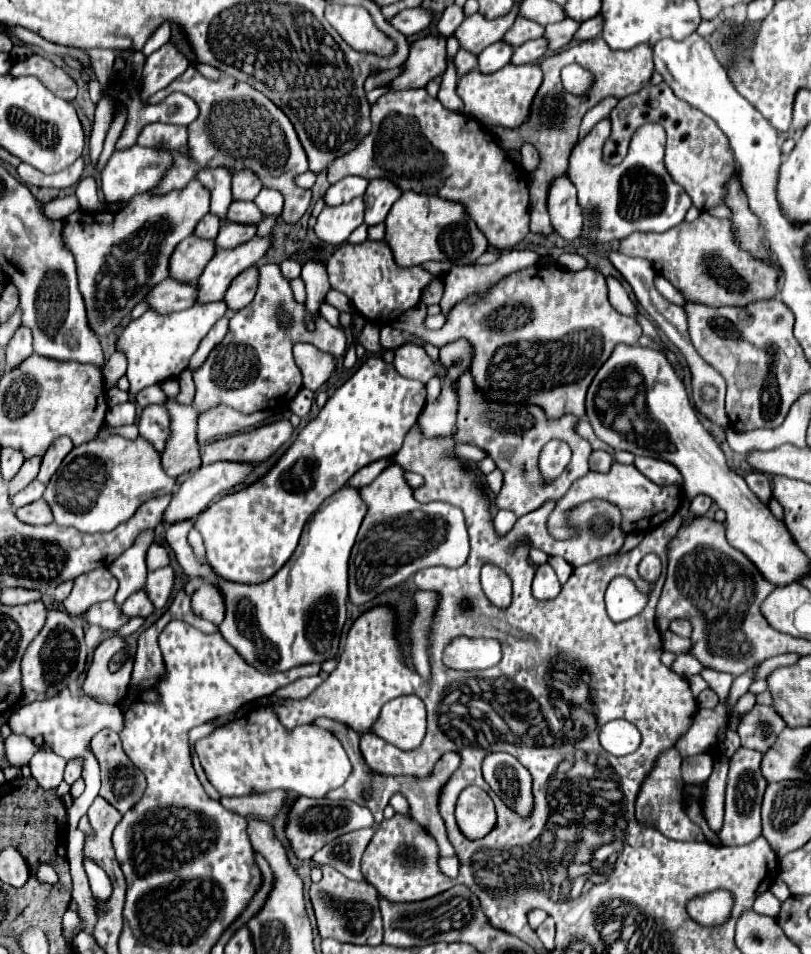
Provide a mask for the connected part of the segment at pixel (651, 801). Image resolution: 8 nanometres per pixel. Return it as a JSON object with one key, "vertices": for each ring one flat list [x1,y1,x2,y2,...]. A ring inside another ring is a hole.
{"vertices":[[676,748,668,749,654,761,652,771,644,779,638,799,636,799,636,819,642,825,654,827,662,835,676,839,676,841,706,841,702,829,690,821,690,817,684,813,680,799,684,799,684,783,681,777,682,757]]}

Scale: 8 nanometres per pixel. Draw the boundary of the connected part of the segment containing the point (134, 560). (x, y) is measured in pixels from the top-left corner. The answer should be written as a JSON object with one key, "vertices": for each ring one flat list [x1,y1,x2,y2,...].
{"vertices":[[144,531,136,543,126,549,112,565,110,565,110,573,118,579,120,587,118,587,118,593,114,597,114,603,122,605,132,593,140,591,146,583,146,563,144,563,144,557,146,557,146,549,152,545,152,539,154,539,154,533,152,531]]}

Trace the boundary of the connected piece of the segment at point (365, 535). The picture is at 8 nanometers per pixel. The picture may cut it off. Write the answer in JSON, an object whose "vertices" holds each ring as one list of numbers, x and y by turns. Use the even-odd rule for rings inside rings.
{"vertices":[[398,463,388,465,370,485,362,487,368,513,350,555,350,601,360,605,378,593,396,587,422,567,460,567,468,559,470,543,462,511,446,503,422,505,414,499,412,487,404,479],[378,575,378,585,376,585]]}

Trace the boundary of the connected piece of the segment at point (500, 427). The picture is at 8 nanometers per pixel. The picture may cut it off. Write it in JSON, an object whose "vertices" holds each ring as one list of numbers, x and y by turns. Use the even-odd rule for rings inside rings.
{"vertices":[[470,373,460,377,460,409,458,409,458,423,456,423,456,439,460,443,476,443,478,447,486,449,488,457,494,459,496,467,504,473,504,487,500,491,500,501,496,505,500,509,510,509,518,517,538,509,546,499,560,499,570,485,588,473,588,457,592,453,590,443,576,433,578,417,568,415,562,419,546,419,542,409,536,405,500,405,500,403,486,403,476,393],[562,439,572,449,572,461,564,469,560,477,550,483,544,483,540,469,538,469,538,455,542,447,552,441]]}

